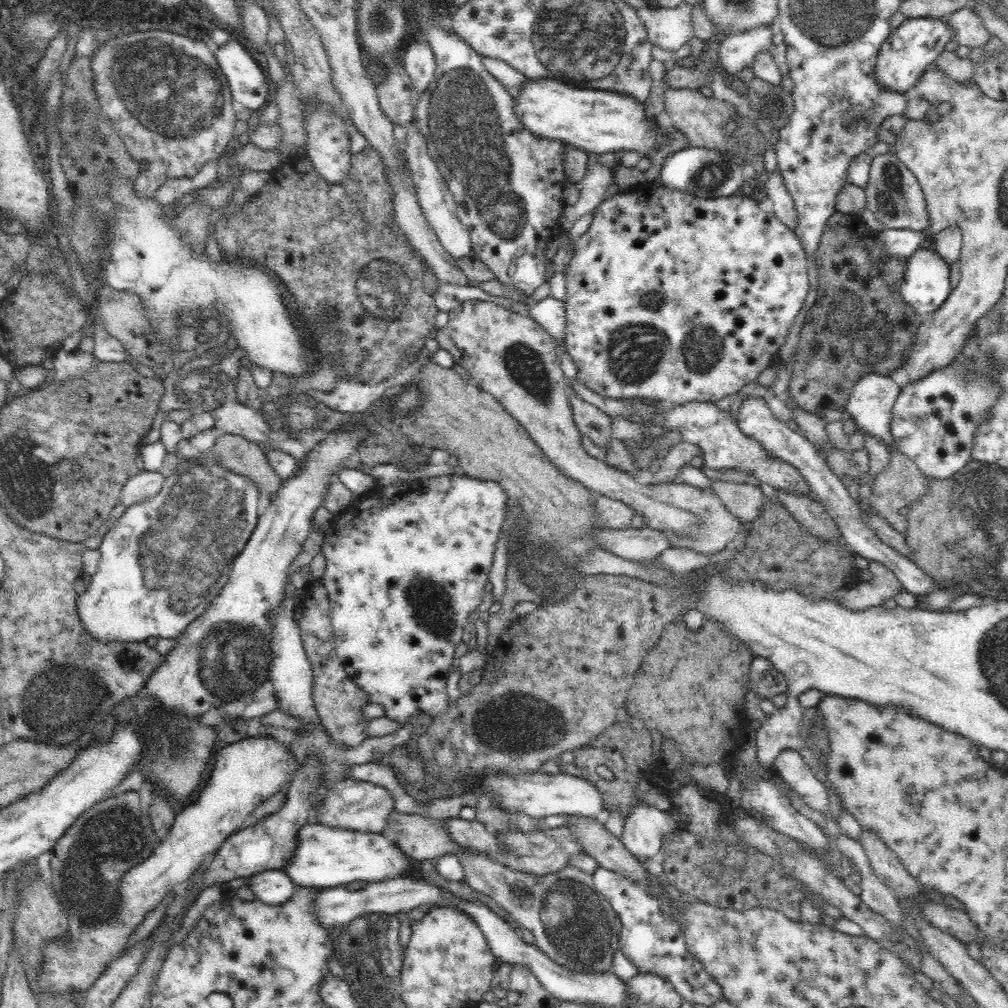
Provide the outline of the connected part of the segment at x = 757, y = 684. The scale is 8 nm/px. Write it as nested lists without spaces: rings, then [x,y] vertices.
[[[757,656],[753,658],[749,668],[749,688],[754,689],[759,698],[772,698],[775,694],[787,693],[789,683],[785,676],[770,663],[768,658]]]

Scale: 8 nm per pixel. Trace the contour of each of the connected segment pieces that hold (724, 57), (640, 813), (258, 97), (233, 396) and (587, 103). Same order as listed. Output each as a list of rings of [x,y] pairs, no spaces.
[[[764,25],[754,30],[734,32],[727,37],[718,38],[719,66],[725,74],[738,74],[743,68],[752,67],[758,52],[769,52],[772,44],[771,25]]]
[[[643,801],[631,807],[620,840],[636,859],[648,861],[660,857],[664,836],[680,829],[686,829],[680,816],[671,814],[671,810],[657,810]]]
[[[234,36],[225,45],[213,47],[216,61],[226,75],[233,100],[240,102],[246,112],[258,110],[266,106],[268,100],[267,75],[260,65],[244,49]]]
[[[236,380],[227,383],[224,390],[226,399],[218,402],[213,411],[214,430],[222,434],[240,435],[251,441],[270,442],[271,429],[258,404],[244,405],[237,400]]]
[[[556,78],[528,79],[515,96],[514,110],[524,128],[532,134],[588,153],[614,151],[620,155],[635,150],[641,156],[647,156],[670,140],[651,123],[644,102],[610,90],[580,90],[558,82]]]

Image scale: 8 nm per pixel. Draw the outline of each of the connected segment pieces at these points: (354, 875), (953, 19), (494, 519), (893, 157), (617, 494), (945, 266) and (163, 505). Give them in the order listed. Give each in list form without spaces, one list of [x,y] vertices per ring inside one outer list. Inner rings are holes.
[[[308,822],[297,835],[297,848],[282,870],[296,888],[318,890],[346,886],[350,882],[381,882],[388,878],[418,874],[415,863],[383,833],[359,832]]]
[[[972,5],[956,10],[946,18],[949,27],[952,29],[953,38],[960,45],[973,47],[988,47],[990,35],[988,29],[982,23],[982,19]]]
[[[467,475],[434,476],[434,478],[422,478],[422,480],[410,480],[410,482],[394,482],[392,485],[380,487],[380,502],[377,507],[358,510],[358,520],[352,520],[352,526],[348,530],[336,530],[328,528],[324,534],[324,544],[321,552],[327,563],[321,583],[326,587],[331,625],[333,626],[333,641],[337,650],[337,657],[344,665],[348,676],[369,696],[369,702],[376,702],[385,708],[385,715],[390,720],[395,720],[406,725],[408,718],[418,714],[438,716],[448,710],[451,703],[446,693],[446,680],[454,658],[454,648],[462,641],[464,629],[468,628],[467,622],[470,613],[482,604],[485,598],[486,584],[489,581],[489,572],[493,563],[493,554],[496,542],[499,538],[503,520],[507,514],[507,496],[504,489],[494,480],[480,480]]]
[[[889,150],[885,154],[878,154],[871,160],[869,179],[865,186],[867,208],[873,212],[875,218],[883,223],[886,229],[912,229],[922,231],[922,242],[928,244],[925,232],[929,230],[929,216],[924,198],[924,191],[918,184],[918,179],[907,166],[899,160],[897,154]]]
[[[465,301],[458,309],[450,312],[445,330],[462,353],[462,366],[470,373],[472,382],[496,398],[502,407],[519,421],[548,457],[549,462],[567,478],[582,483],[595,495],[604,495],[629,504],[636,514],[643,516],[645,524],[650,528],[665,532],[672,547],[690,548],[700,554],[714,554],[724,550],[740,532],[742,521],[726,508],[712,489],[706,491],[700,487],[676,482],[644,486],[627,473],[608,466],[602,458],[590,456],[583,447],[583,435],[573,417],[568,395],[568,379],[561,368],[560,356],[556,350],[557,343],[532,317],[512,309],[506,310],[491,301]]]
[[[922,246],[907,258],[907,267],[899,282],[903,299],[916,311],[918,316],[936,312],[952,292],[950,265],[937,252]]]
[[[168,453],[159,472],[165,478],[160,492],[144,502],[127,507],[124,514],[116,521],[116,524],[104,534],[101,544],[98,546],[101,554],[98,570],[91,575],[91,583],[86,592],[78,596],[76,609],[82,627],[92,637],[96,638],[96,641],[104,641],[104,643],[106,641],[145,641],[150,636],[177,639],[184,632],[187,624],[190,624],[196,618],[200,618],[206,612],[207,606],[223,589],[229,578],[230,570],[232,570],[233,559],[240,554],[256,528],[257,519],[259,518],[258,499],[260,498],[258,487],[243,475],[235,474],[226,469],[218,459],[214,460],[214,458],[206,455],[201,457],[201,454],[198,454],[195,458],[185,459],[177,454]]]

